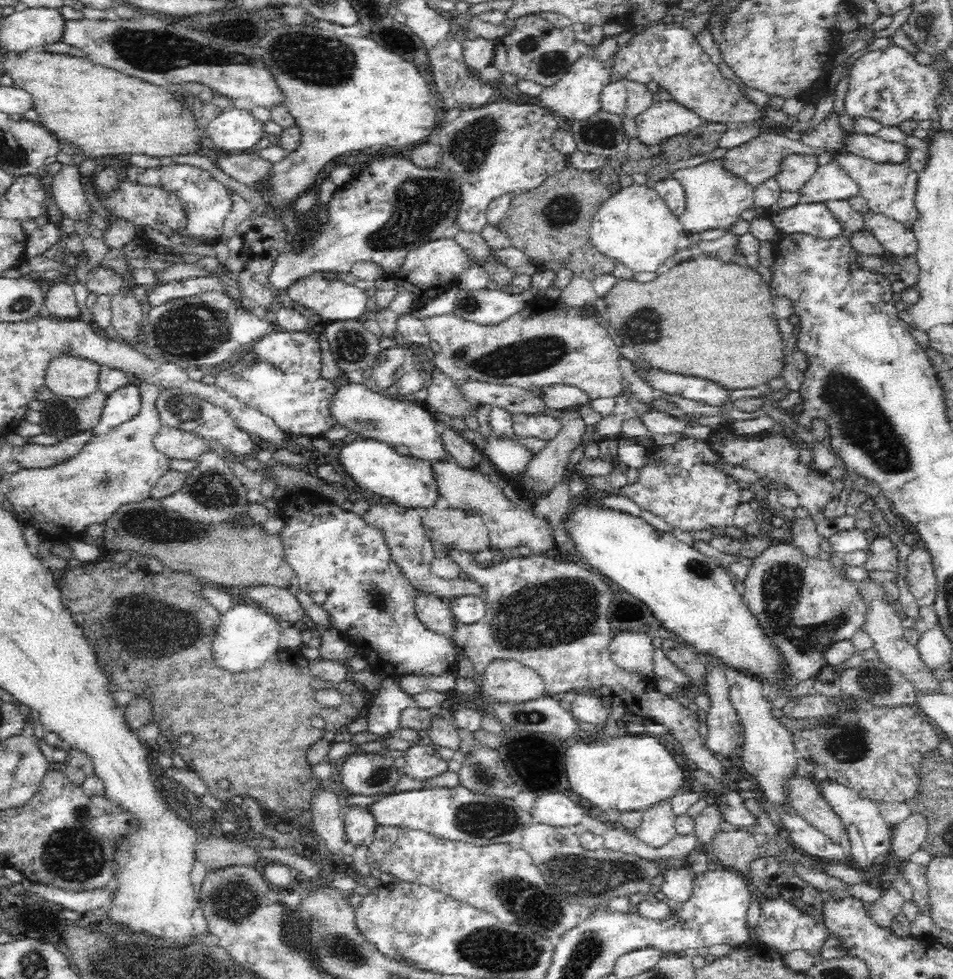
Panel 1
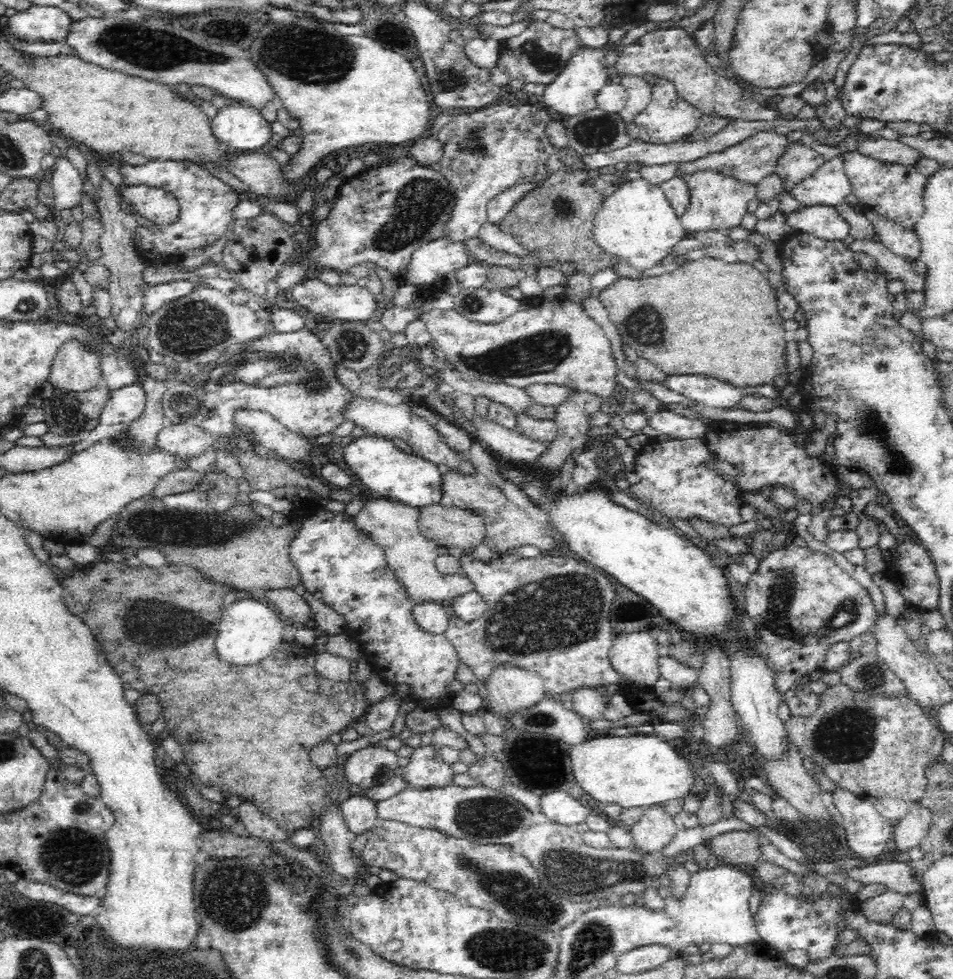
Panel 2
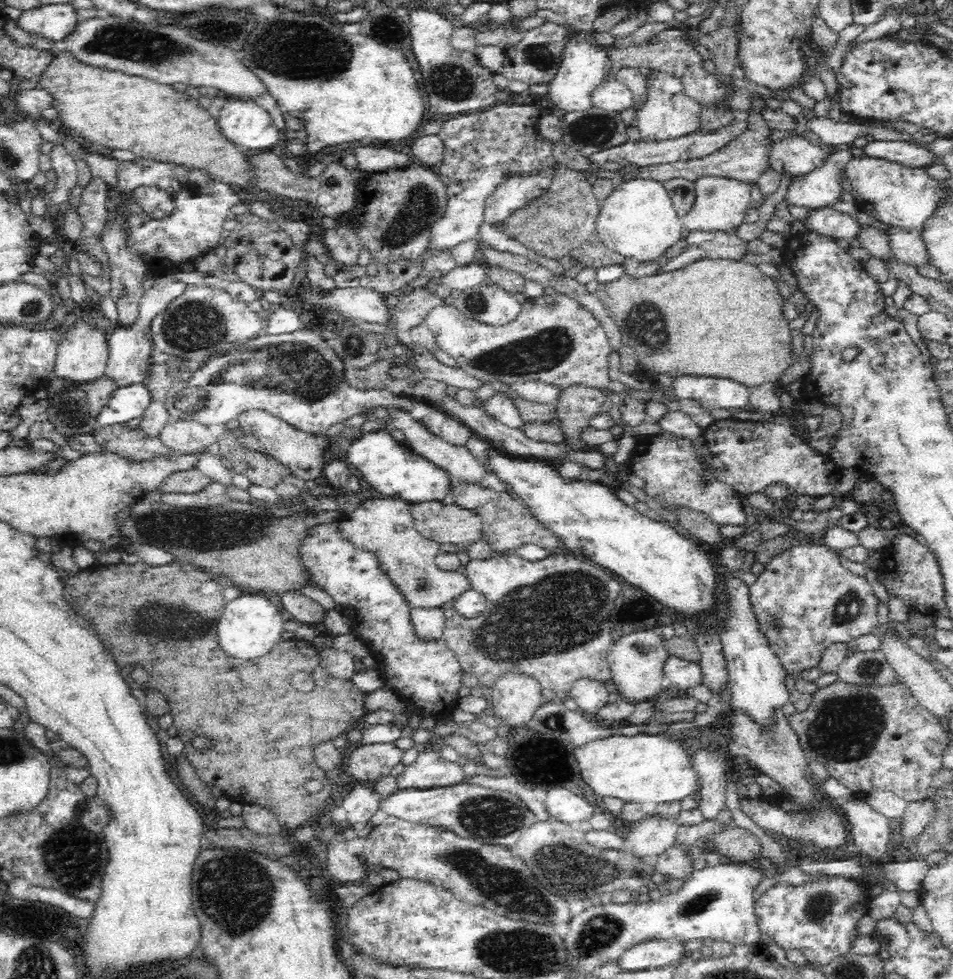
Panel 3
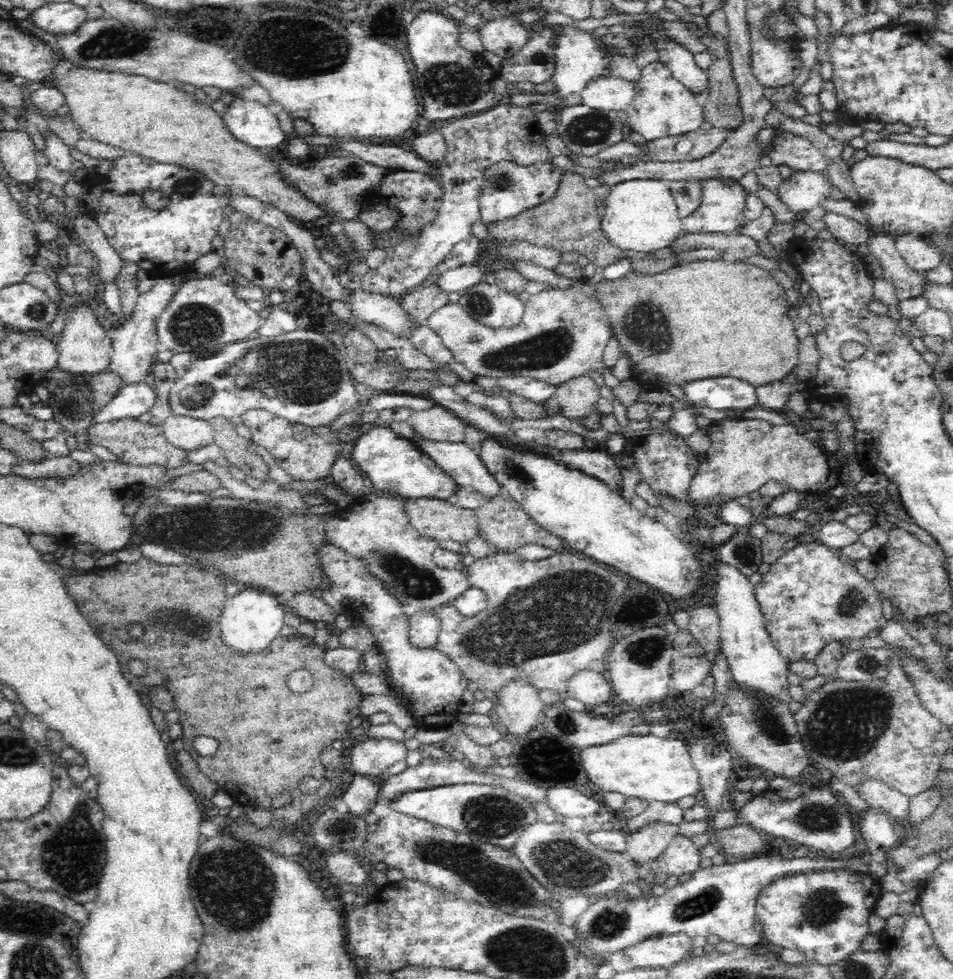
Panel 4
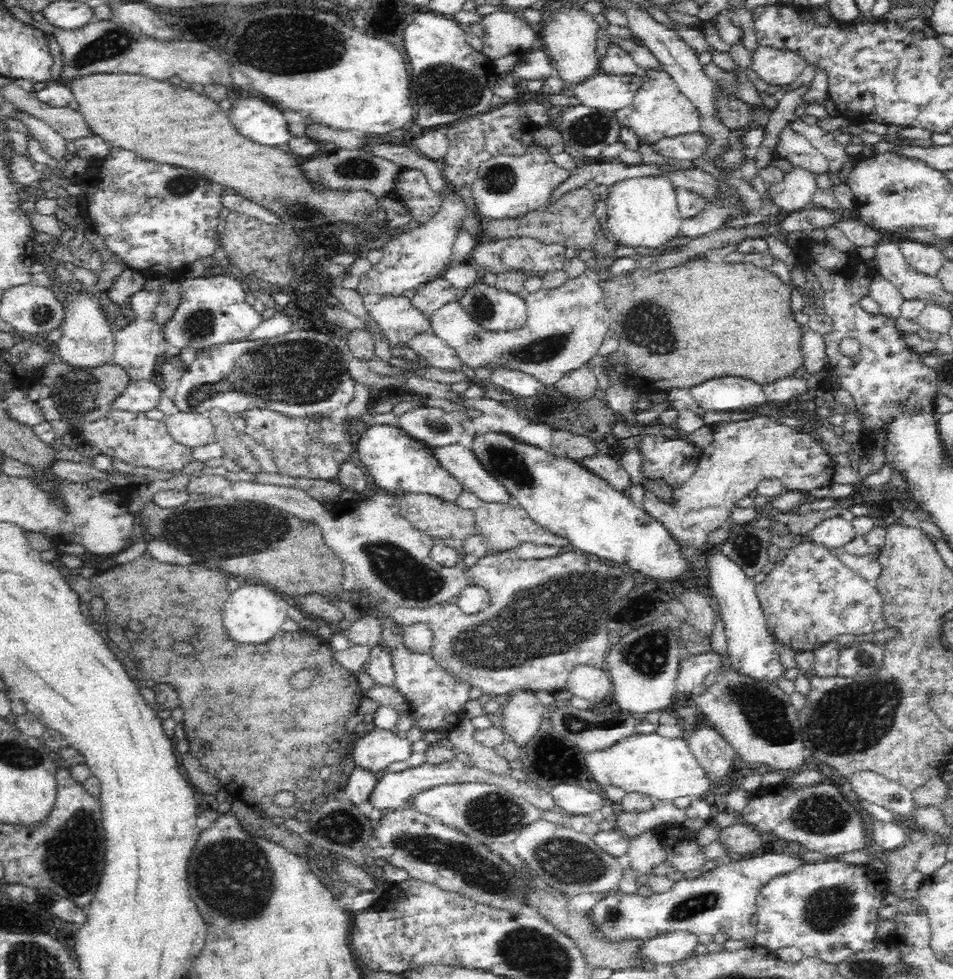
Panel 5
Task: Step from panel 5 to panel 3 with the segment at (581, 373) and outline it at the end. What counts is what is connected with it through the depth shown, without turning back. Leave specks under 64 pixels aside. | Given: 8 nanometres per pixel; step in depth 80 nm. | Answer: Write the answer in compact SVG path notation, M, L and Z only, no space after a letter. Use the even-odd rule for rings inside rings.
M573 384L560 389L560 394L554 400L555 416L562 423L560 428L566 435L566 445L588 448L580 438L579 430L589 425L606 399L607 392L590 385Z

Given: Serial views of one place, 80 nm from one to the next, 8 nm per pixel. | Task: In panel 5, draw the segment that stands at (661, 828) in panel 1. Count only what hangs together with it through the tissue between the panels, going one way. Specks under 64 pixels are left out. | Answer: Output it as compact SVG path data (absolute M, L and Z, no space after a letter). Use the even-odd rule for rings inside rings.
M648 830L629 839L626 855L629 857L630 867L640 874L650 874L660 862L667 860L667 852L655 834L654 830Z

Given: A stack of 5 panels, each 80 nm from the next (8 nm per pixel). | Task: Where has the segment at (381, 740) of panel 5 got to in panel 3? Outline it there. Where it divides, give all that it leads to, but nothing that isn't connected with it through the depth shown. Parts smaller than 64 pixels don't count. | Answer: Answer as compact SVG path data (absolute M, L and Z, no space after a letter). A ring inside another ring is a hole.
M362 744L346 756L349 762L348 773L356 781L370 784L390 775L391 770L401 763L404 750L396 744Z

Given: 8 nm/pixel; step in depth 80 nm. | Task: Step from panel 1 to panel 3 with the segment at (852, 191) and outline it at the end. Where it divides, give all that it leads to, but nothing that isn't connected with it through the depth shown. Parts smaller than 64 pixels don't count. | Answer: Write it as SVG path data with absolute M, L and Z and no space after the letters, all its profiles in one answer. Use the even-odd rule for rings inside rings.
M840 150L829 155L822 168L805 175L793 176L786 190L787 205L818 210L841 200L843 188L838 177L852 158L852 150Z

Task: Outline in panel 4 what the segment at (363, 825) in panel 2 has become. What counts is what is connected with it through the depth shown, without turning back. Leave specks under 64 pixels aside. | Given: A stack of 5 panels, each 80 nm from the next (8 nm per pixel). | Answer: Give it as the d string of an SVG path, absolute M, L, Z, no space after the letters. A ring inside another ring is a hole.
M355 772L344 792L342 806L357 816L365 817L376 804L378 791L377 778Z

